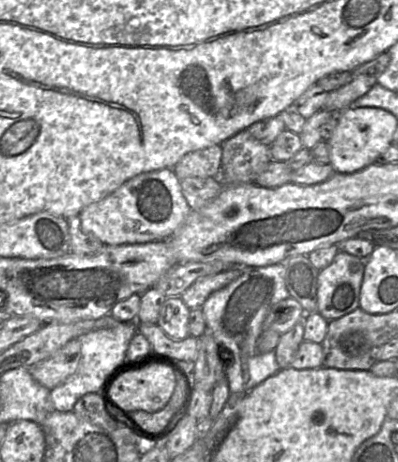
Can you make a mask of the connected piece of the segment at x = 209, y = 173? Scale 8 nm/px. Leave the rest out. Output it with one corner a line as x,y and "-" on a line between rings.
215,144
185,154
173,167
179,180
188,177
220,177
222,148

